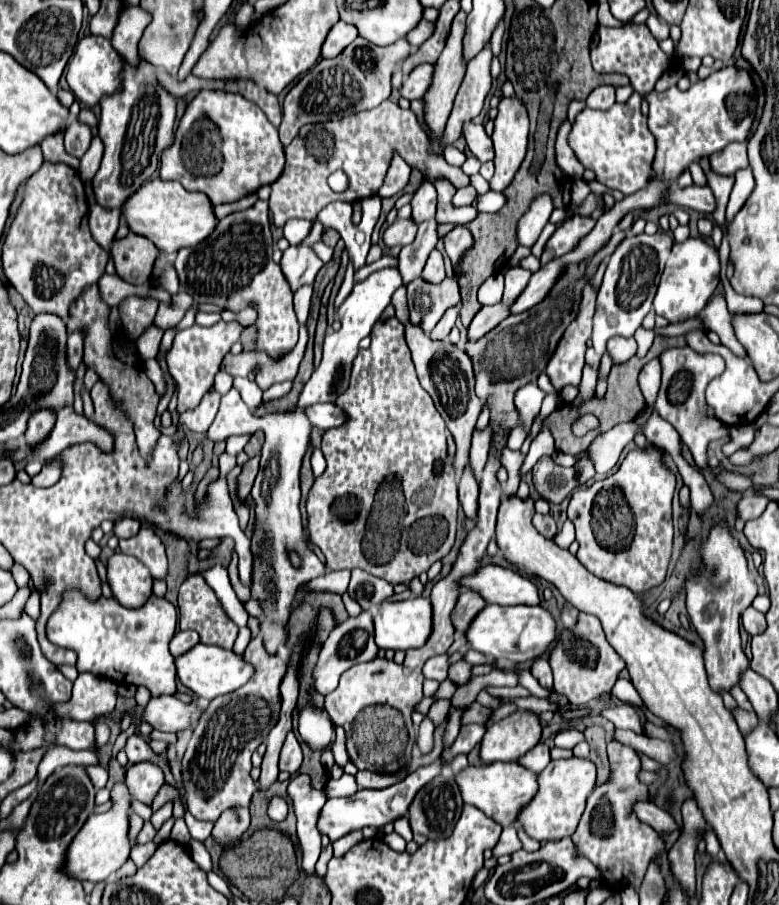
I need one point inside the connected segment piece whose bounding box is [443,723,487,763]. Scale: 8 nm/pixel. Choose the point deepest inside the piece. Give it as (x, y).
(470, 735)

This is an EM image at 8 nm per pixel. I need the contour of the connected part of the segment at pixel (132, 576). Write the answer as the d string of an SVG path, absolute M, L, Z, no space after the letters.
M115 553L107 559L107 583L121 605L143 607L151 595L153 579L139 559Z

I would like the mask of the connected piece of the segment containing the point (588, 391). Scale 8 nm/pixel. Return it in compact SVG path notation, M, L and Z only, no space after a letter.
M586 364L583 369L583 381L581 381L581 393L577 395L577 399L575 399L573 403L575 403L575 405L579 405L579 403L583 403L585 399L589 399L589 397L594 396L596 385L597 385L597 371L595 371L595 367Z

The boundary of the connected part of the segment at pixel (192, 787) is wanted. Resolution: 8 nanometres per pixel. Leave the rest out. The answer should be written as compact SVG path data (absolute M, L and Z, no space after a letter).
M261 637L251 639L243 651L243 659L255 667L255 675L239 691L221 695L209 703L199 717L181 759L181 781L187 795L187 805L191 815L201 821L217 821L217 817L229 807L249 807L251 795L257 789L249 775L251 753L261 745L261 739L267 737L279 719L279 683L285 675L287 663L279 655L267 655Z

